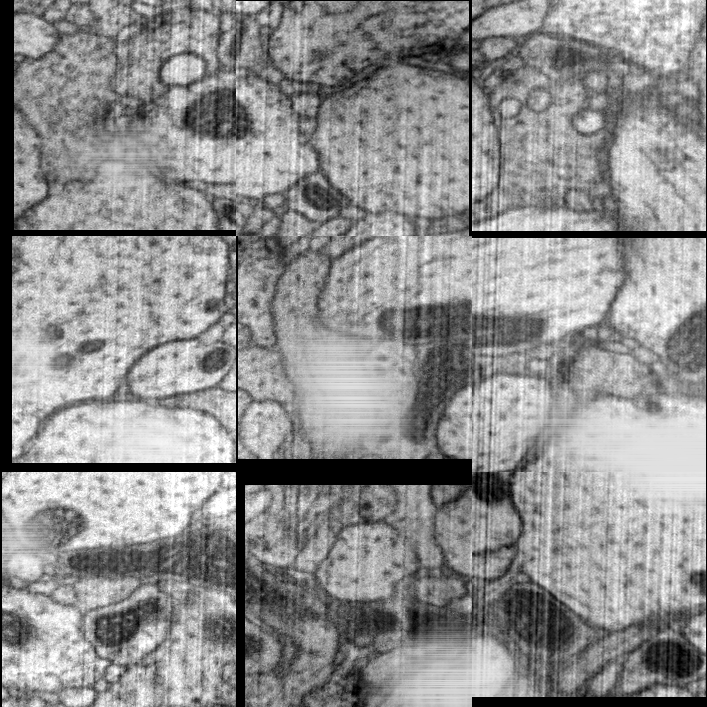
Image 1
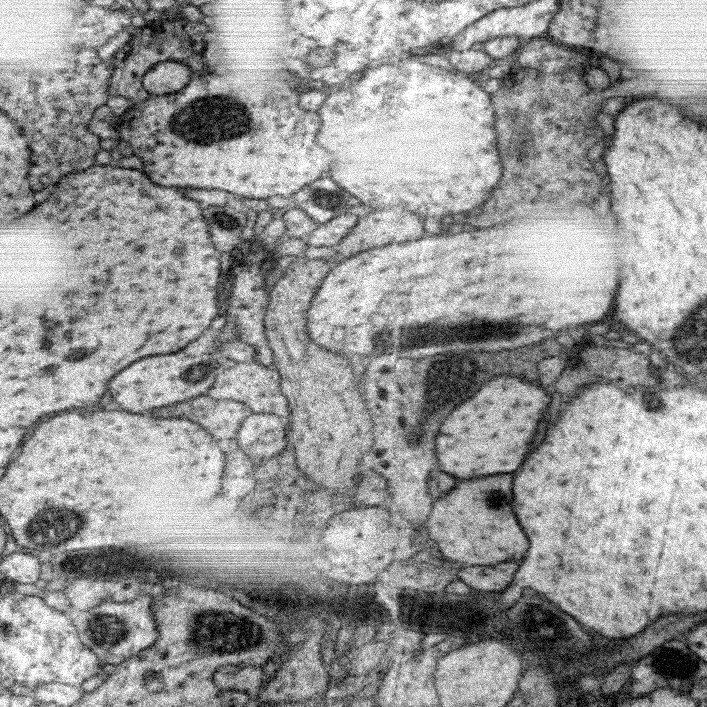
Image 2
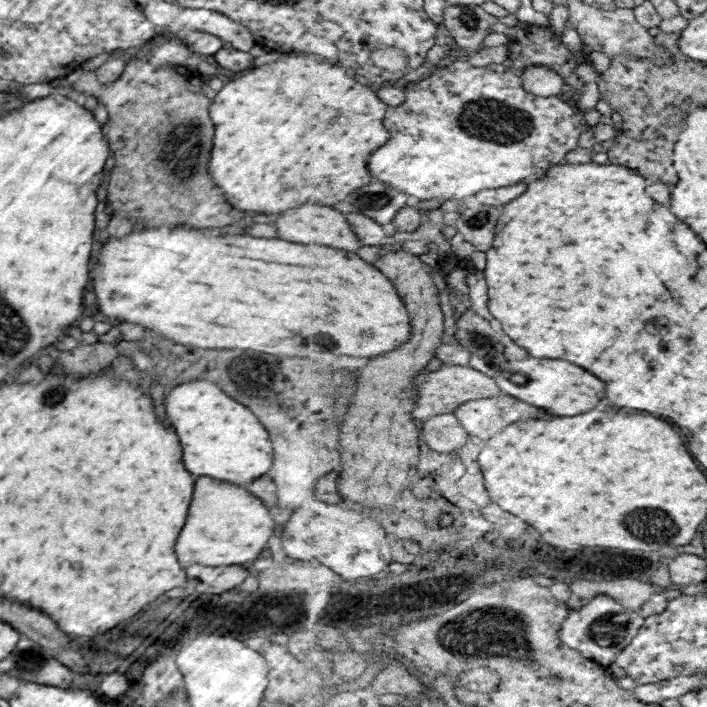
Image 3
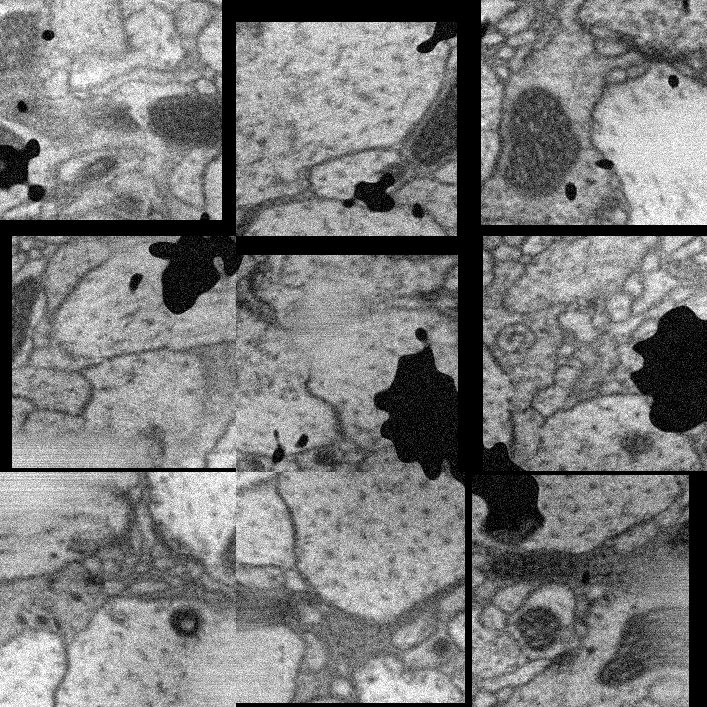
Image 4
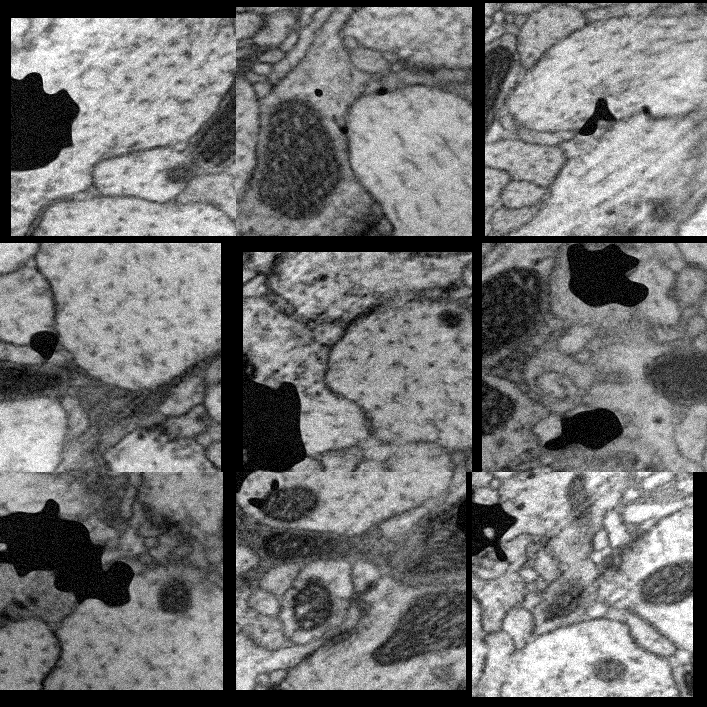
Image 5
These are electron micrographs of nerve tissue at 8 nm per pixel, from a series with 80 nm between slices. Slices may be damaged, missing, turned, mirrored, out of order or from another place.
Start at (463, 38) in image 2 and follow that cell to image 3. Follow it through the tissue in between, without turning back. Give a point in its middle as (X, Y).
(161, 14)

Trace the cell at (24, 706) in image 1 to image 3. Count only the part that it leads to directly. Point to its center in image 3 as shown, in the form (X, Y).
(703, 706)

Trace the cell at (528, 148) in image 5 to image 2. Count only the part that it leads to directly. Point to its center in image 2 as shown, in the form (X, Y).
(257, 387)

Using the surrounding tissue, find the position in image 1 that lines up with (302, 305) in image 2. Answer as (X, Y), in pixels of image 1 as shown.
(304, 292)

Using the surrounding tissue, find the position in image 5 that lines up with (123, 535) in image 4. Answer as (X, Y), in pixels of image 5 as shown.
(110, 517)

